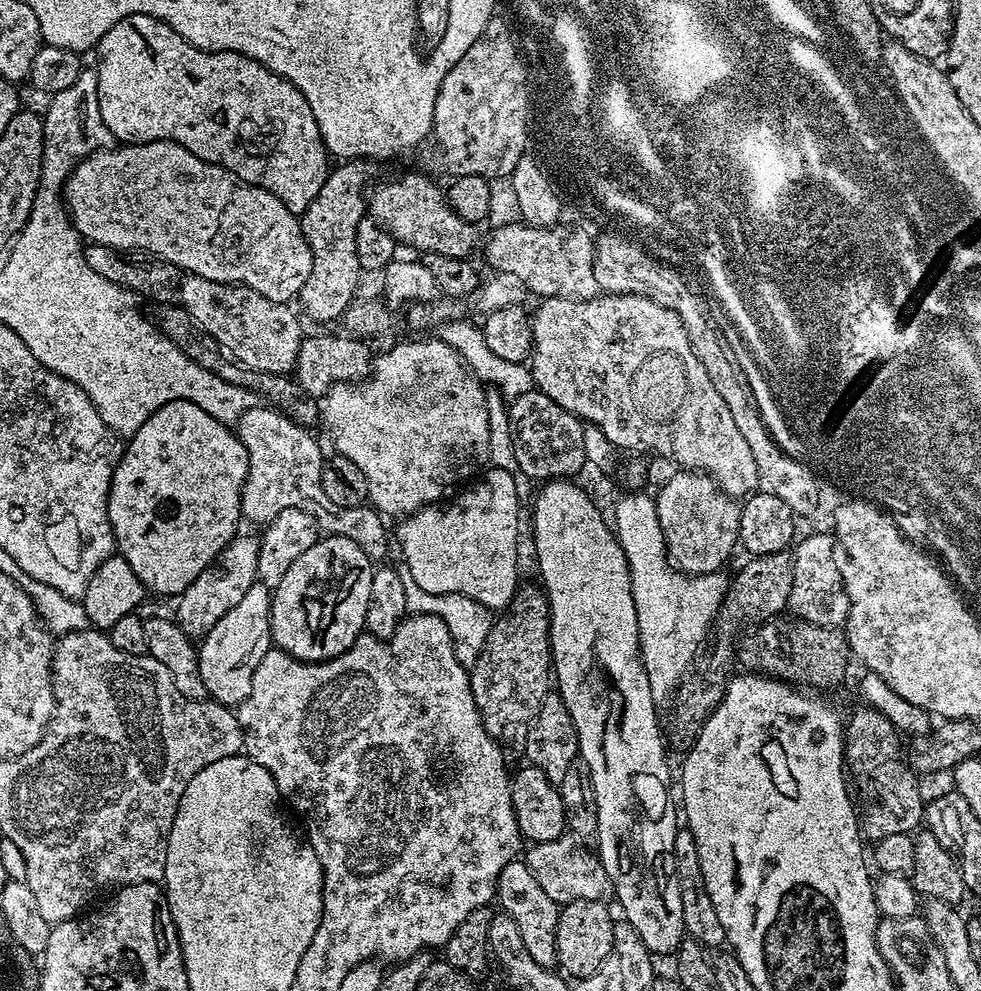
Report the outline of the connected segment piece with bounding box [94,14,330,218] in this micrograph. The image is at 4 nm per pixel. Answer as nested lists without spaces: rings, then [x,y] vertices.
[[[130,14],[126,18],[122,18],[122,22],[118,22],[110,30],[106,30],[94,55],[97,60],[94,71],[98,78],[98,106],[102,110],[102,122],[117,141],[124,144],[149,144],[155,140],[173,140],[174,143],[181,144],[186,150],[190,150],[190,154],[211,164],[217,164],[227,172],[232,172],[237,180],[274,194],[274,198],[278,198],[282,202],[282,206],[286,206],[286,210],[290,210],[297,218],[304,215],[310,202],[314,202],[314,198],[318,198],[318,190],[322,190],[322,182],[326,182],[330,171],[330,157],[322,142],[318,122],[314,122],[310,102],[306,102],[303,94],[285,76],[274,74],[259,60],[246,58],[243,52],[203,52],[201,48],[196,48],[190,42],[186,42],[186,38],[182,38],[182,34],[178,34],[172,29],[171,23],[163,24],[158,18],[146,14]]]

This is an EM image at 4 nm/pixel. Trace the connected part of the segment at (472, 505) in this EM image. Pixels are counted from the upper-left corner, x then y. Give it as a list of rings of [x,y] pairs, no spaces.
[[[489,467],[479,479],[457,491],[447,502],[427,504],[425,508],[411,512],[399,521],[400,552],[404,555],[402,563],[410,566],[414,582],[418,582],[418,586],[422,586],[422,590],[427,590],[430,594],[460,592],[466,598],[474,598],[478,603],[486,605],[489,610],[507,609],[516,597],[517,587],[521,583],[520,511],[522,505],[518,500],[512,475],[504,469]]]

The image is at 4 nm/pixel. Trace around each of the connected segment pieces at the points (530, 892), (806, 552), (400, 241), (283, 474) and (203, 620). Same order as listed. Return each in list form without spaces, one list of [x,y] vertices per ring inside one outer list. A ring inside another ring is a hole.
[[[514,859],[504,867],[500,881],[496,884],[495,899],[498,904],[500,900],[501,906],[504,907],[501,908],[503,915],[514,918],[514,922],[518,922],[518,931],[522,933],[522,942],[526,942],[526,950],[530,954],[530,958],[534,958],[534,962],[538,962],[538,966],[555,969],[557,967],[558,918],[560,917],[561,905],[556,904],[554,898],[550,898],[550,894],[546,894],[546,890],[542,890],[542,886],[538,884],[538,878],[534,878],[534,874],[523,859]]]
[[[816,532],[813,536],[806,537],[800,545],[798,545],[799,543],[795,545],[795,548],[797,547],[796,556],[791,557],[792,575],[790,587],[787,589],[788,603],[786,608],[797,620],[805,620],[811,624],[826,626],[827,628],[838,628],[848,619],[848,595],[844,585],[841,561],[836,561],[836,552],[838,556],[837,541],[829,533],[828,536],[824,532]]]
[[[404,172],[401,176],[392,176],[388,181],[380,183],[372,192],[369,193],[368,196],[368,212],[371,216],[371,219],[378,221],[378,223],[386,229],[390,235],[396,239],[397,245],[403,246],[404,244],[408,248],[417,248],[420,254],[426,252],[433,252],[434,254],[450,254],[450,258],[468,258],[473,254],[472,251],[477,251],[478,245],[481,243],[482,236],[479,236],[477,225],[471,224],[470,222],[466,222],[462,218],[458,218],[458,214],[454,214],[454,210],[448,204],[448,197],[446,195],[445,189],[443,187],[439,188],[438,185],[435,184],[434,181],[431,180],[428,176],[423,176],[420,172]]]
[[[257,406],[242,416],[238,425],[240,441],[248,455],[248,473],[244,489],[240,495],[240,514],[245,521],[259,526],[268,525],[282,510],[297,507],[298,510],[309,512],[314,516],[325,533],[333,536],[345,536],[358,546],[364,548],[364,553],[380,562],[388,552],[388,532],[384,529],[385,517],[368,504],[359,504],[356,508],[338,506],[326,498],[326,490],[322,490],[322,466],[326,459],[325,453],[320,453],[320,444],[311,436],[309,429],[303,424],[295,422],[283,412],[272,406]]]
[[[237,534],[232,537],[231,542],[218,553],[214,562],[190,582],[185,592],[180,593],[174,619],[180,625],[182,631],[193,638],[202,638],[226,614],[233,606],[238,606],[238,601],[246,595],[252,584],[257,583],[258,558],[260,541],[254,535],[243,536]]]

